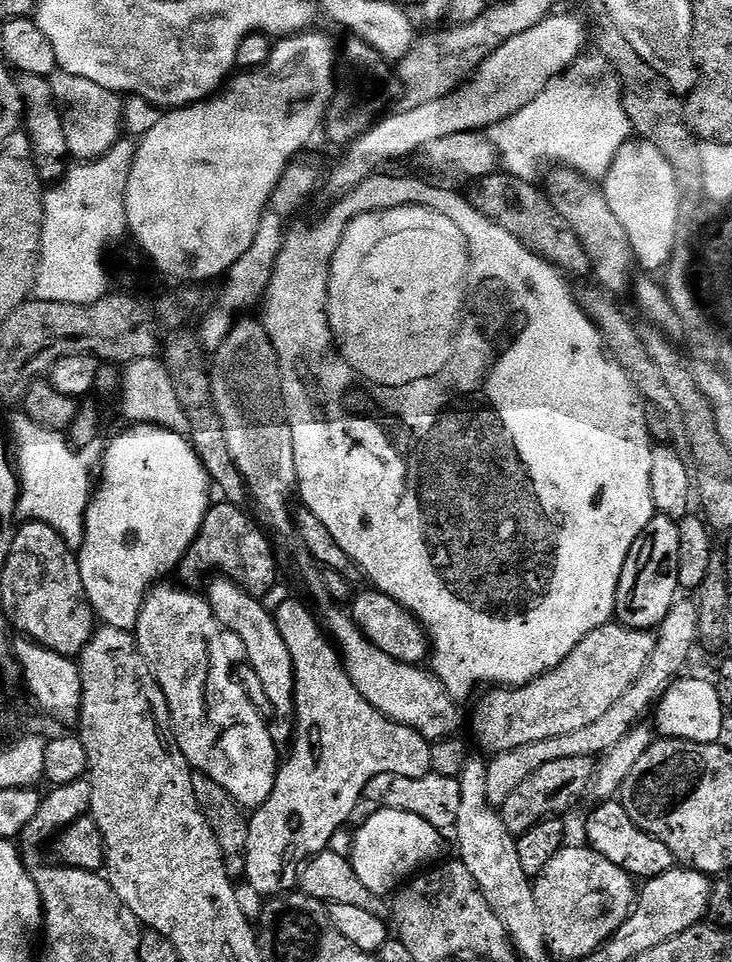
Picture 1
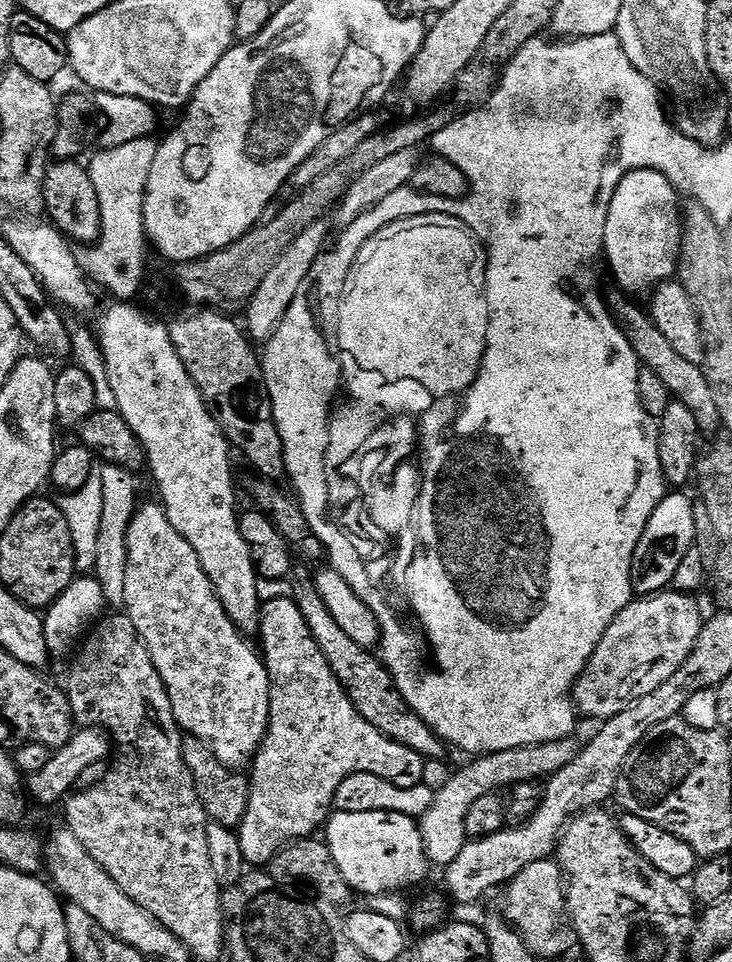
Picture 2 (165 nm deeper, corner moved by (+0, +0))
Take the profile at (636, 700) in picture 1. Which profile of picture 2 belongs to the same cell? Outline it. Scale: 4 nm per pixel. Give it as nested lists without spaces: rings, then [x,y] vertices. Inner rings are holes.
[[[565,738],[554,744],[538,744],[534,748],[519,748],[509,752],[499,752],[493,756],[478,756],[469,759],[468,765],[459,772],[453,771],[450,782],[438,790],[430,810],[426,810],[424,816],[419,817],[420,833],[422,834],[422,846],[428,855],[429,865],[447,869],[462,854],[464,845],[469,843],[466,834],[466,810],[478,802],[478,798],[499,793],[499,788],[511,789],[517,784],[540,782],[552,776],[562,766],[570,766],[574,762],[578,751],[575,739]]]

